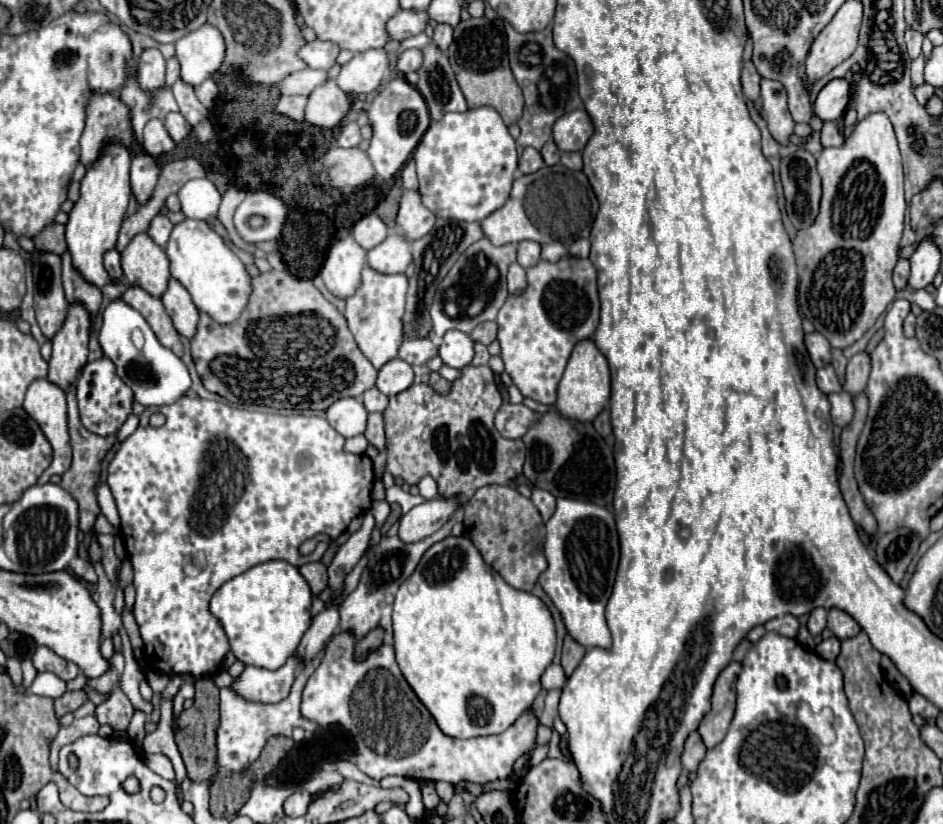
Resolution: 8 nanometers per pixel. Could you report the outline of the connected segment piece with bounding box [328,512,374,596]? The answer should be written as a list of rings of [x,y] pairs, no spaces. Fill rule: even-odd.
[[[366,512],[362,528],[358,532],[354,532],[342,546],[338,546],[338,550],[332,558],[332,564],[328,566],[328,578],[330,578],[330,586],[334,588],[334,596],[338,596],[342,592],[344,578],[364,556],[364,552],[370,544],[372,528],[374,528],[374,516],[370,512]]]

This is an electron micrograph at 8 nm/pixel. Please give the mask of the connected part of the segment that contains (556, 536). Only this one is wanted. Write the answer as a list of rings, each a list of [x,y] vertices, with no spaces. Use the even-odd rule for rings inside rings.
[[[558,498],[558,508],[546,522],[544,554],[548,568],[540,574],[538,582],[560,610],[566,630],[576,642],[584,644],[586,648],[608,648],[612,644],[612,638],[604,610],[612,592],[620,558],[614,514],[604,506],[594,506],[592,502]]]

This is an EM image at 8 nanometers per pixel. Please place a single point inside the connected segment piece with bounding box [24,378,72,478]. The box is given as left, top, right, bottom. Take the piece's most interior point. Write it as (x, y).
(46, 403)

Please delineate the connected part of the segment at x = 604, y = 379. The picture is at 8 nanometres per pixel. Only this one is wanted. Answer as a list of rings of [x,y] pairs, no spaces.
[[[586,338],[580,340],[572,356],[566,364],[564,376],[558,386],[558,400],[556,400],[556,410],[566,416],[566,418],[576,418],[582,422],[592,422],[610,402],[610,370],[608,370],[608,360],[604,354],[596,348],[594,340]]]

